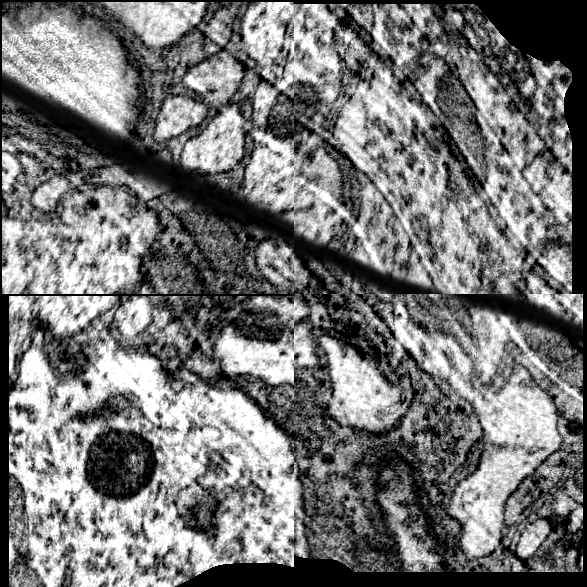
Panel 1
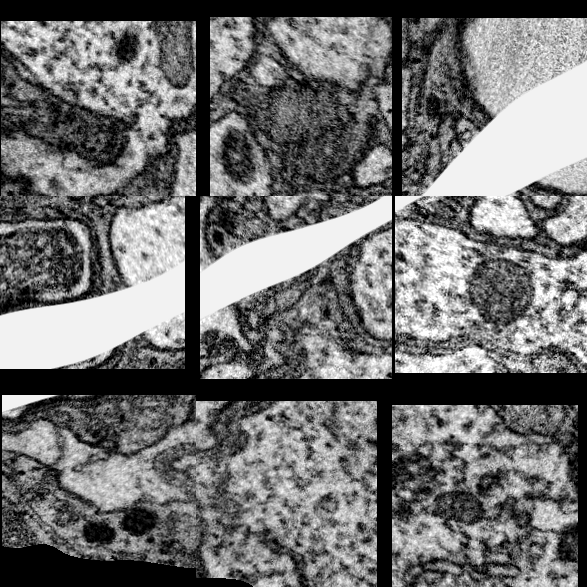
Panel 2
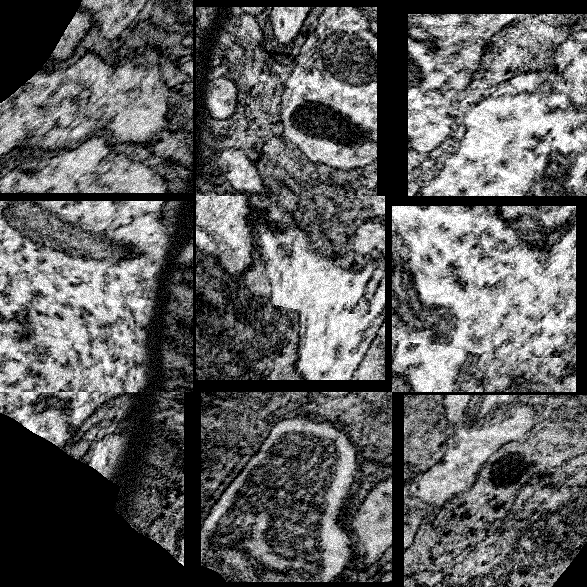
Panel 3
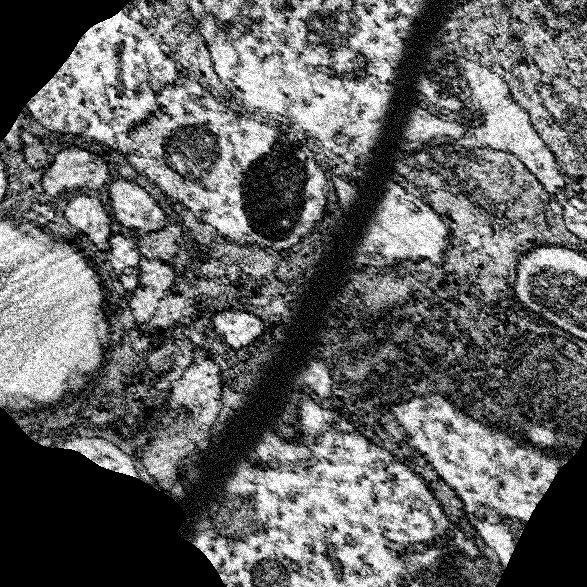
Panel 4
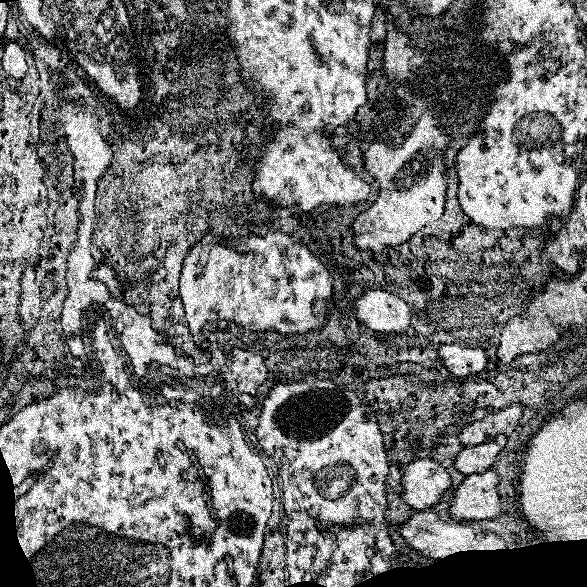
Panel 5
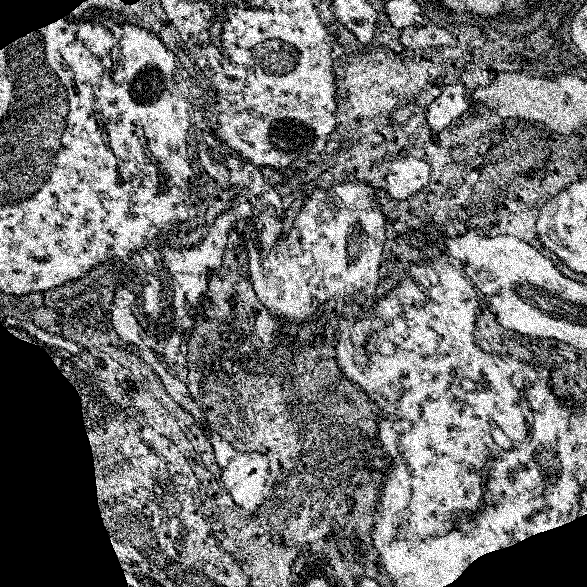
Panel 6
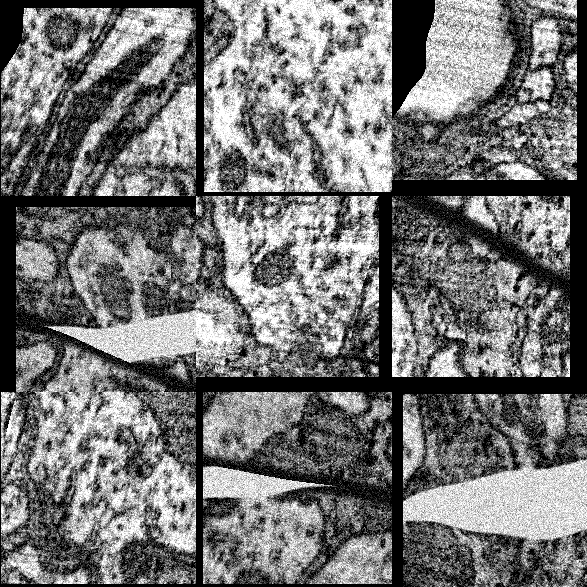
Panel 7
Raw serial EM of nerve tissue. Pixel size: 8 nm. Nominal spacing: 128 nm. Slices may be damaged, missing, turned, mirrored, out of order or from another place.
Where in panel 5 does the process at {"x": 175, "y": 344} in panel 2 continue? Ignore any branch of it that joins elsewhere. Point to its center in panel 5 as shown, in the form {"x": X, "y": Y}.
{"x": 261, "y": 280}

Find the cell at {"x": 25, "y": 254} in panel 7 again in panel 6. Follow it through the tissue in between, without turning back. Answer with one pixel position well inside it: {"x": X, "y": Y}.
{"x": 405, "y": 178}

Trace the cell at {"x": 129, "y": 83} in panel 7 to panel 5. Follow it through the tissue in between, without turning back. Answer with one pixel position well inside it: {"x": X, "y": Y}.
{"x": 411, "y": 186}

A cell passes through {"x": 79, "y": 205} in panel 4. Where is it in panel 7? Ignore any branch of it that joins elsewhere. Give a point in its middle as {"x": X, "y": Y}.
{"x": 547, "y": 41}

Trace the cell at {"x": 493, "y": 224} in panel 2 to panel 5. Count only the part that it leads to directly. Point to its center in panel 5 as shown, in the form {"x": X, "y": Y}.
{"x": 424, "y": 481}

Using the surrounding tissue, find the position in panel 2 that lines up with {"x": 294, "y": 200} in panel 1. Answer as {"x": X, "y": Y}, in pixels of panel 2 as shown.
{"x": 399, "y": 289}

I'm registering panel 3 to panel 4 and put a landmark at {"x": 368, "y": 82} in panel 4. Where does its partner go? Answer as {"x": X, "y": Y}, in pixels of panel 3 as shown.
{"x": 495, "y": 218}

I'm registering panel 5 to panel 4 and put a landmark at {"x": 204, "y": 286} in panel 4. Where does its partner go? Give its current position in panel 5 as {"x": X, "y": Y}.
{"x": 438, "y": 398}

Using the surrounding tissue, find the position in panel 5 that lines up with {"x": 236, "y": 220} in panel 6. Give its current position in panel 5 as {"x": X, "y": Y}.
{"x": 211, "y": 381}

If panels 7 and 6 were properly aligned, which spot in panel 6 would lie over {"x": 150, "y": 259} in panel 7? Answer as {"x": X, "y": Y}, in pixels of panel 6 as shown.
{"x": 302, "y": 202}

